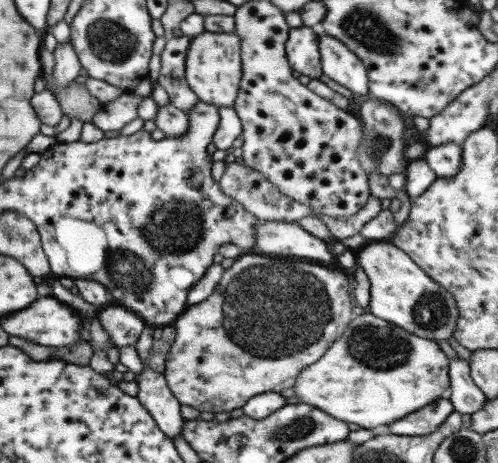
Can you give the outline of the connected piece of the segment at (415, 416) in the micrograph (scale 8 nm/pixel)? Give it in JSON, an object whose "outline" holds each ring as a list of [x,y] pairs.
{"outline":[[[444,395],[439,400],[426,404],[423,409],[409,414],[407,418],[387,424],[387,428],[389,428],[389,434],[423,436],[437,430],[451,412],[454,412],[452,404]]]}

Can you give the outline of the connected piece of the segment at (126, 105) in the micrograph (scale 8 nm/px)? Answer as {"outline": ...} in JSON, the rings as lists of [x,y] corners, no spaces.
{"outline":[[[123,92],[119,97],[102,105],[91,120],[103,133],[119,131],[125,124],[138,118],[136,106],[143,99],[136,94]]]}

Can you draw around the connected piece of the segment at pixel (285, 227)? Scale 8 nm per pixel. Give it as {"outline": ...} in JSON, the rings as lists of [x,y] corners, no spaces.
{"outline":[[[262,221],[254,228],[252,254],[285,254],[314,264],[335,261],[326,241],[315,238],[300,226],[283,221]]]}

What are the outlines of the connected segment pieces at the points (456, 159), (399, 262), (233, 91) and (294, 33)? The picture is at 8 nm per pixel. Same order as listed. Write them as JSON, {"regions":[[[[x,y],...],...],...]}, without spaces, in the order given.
{"regions":[[[[457,144],[428,146],[422,158],[437,178],[451,178],[461,168],[461,148]]],[[[388,240],[368,242],[358,248],[357,264],[369,278],[369,312],[415,336],[435,341],[447,341],[454,331],[459,312],[453,297]]],[[[203,31],[192,37],[184,58],[184,77],[199,101],[216,107],[231,107],[234,103],[242,75],[239,41],[235,33]]],[[[303,25],[290,28],[284,44],[289,66],[310,79],[317,79],[322,74],[316,33],[317,28]]]]}

